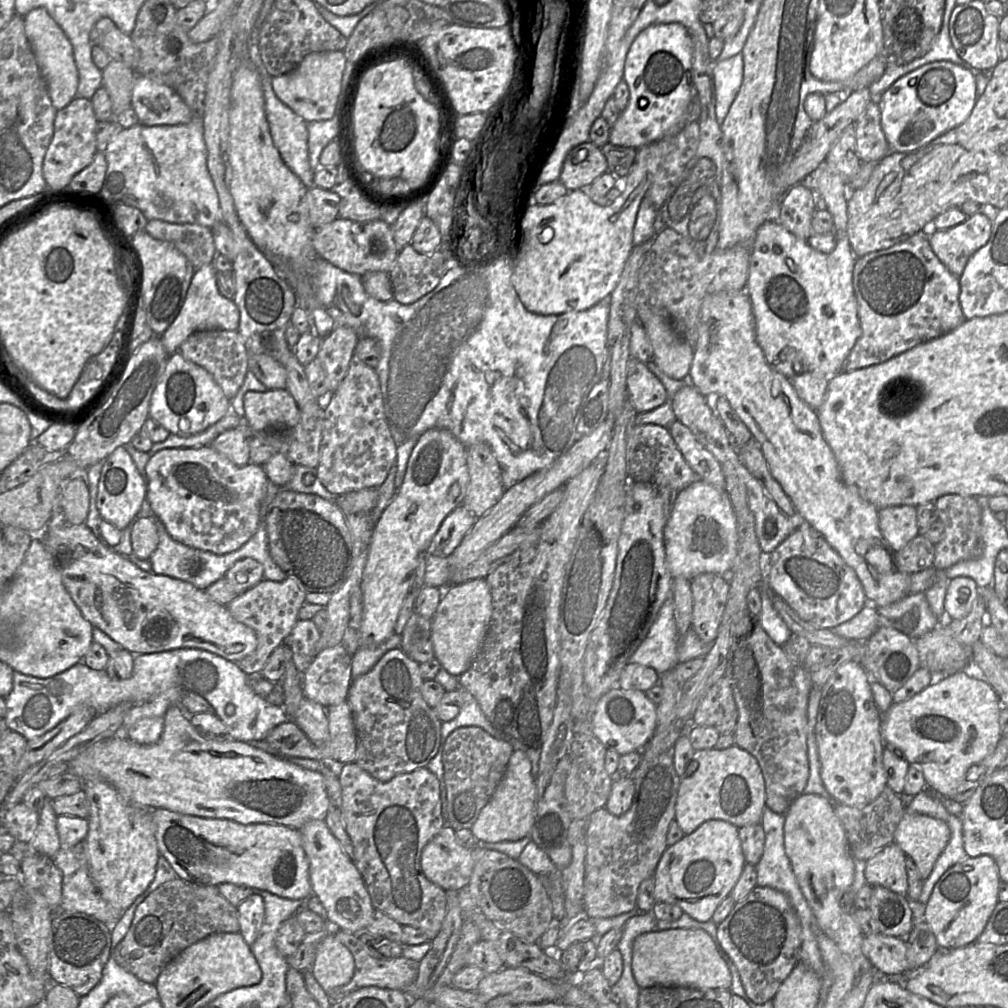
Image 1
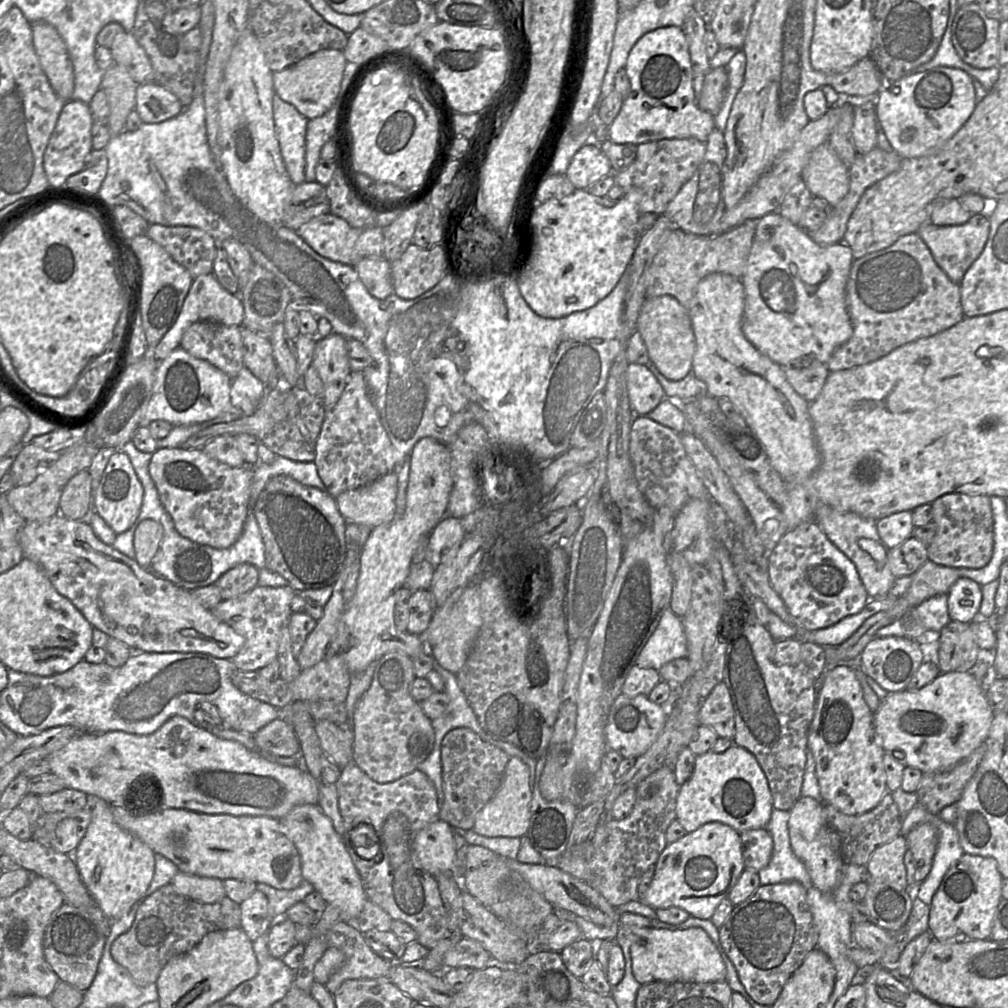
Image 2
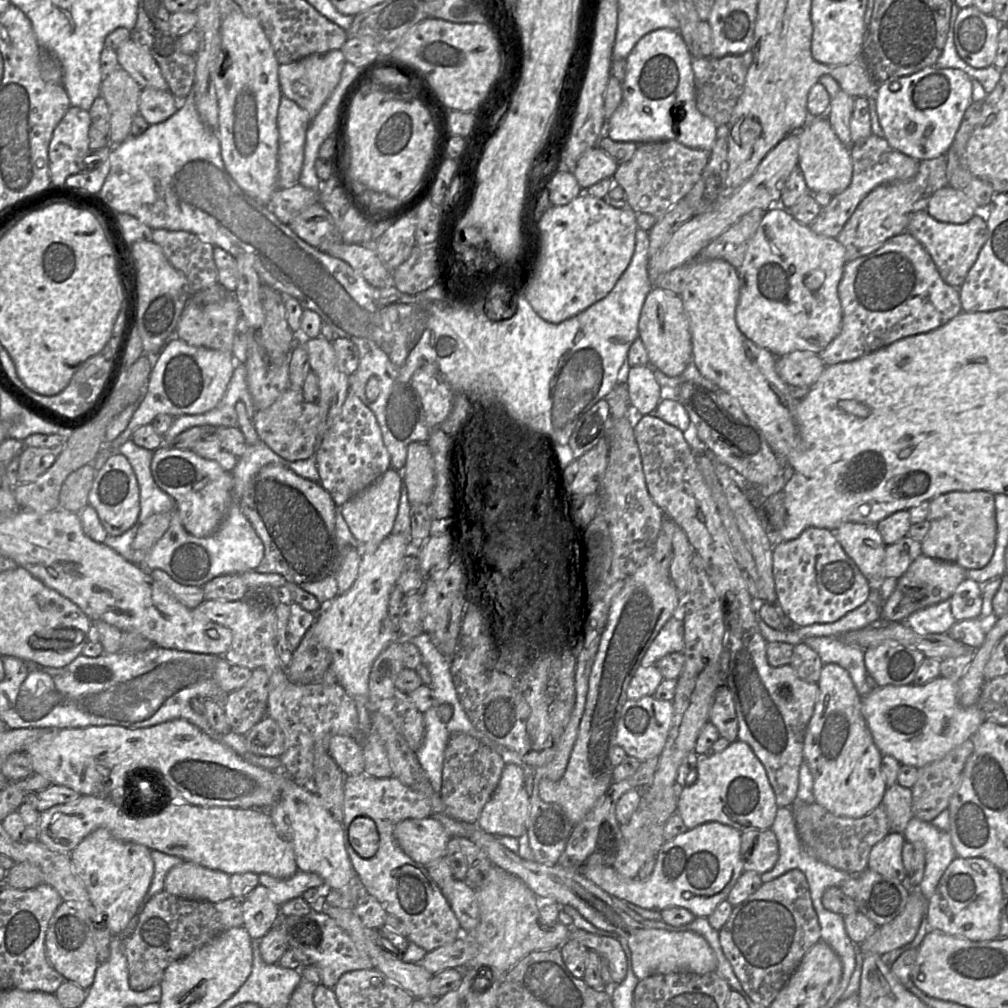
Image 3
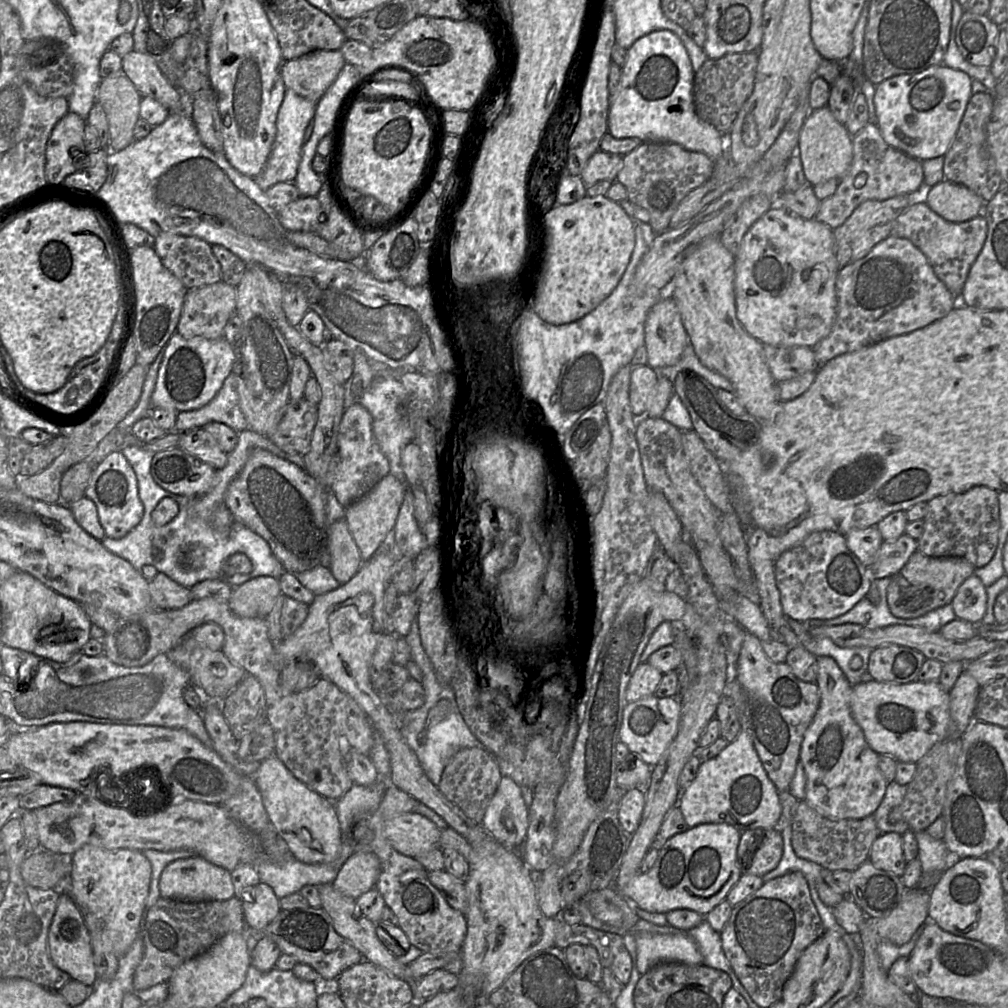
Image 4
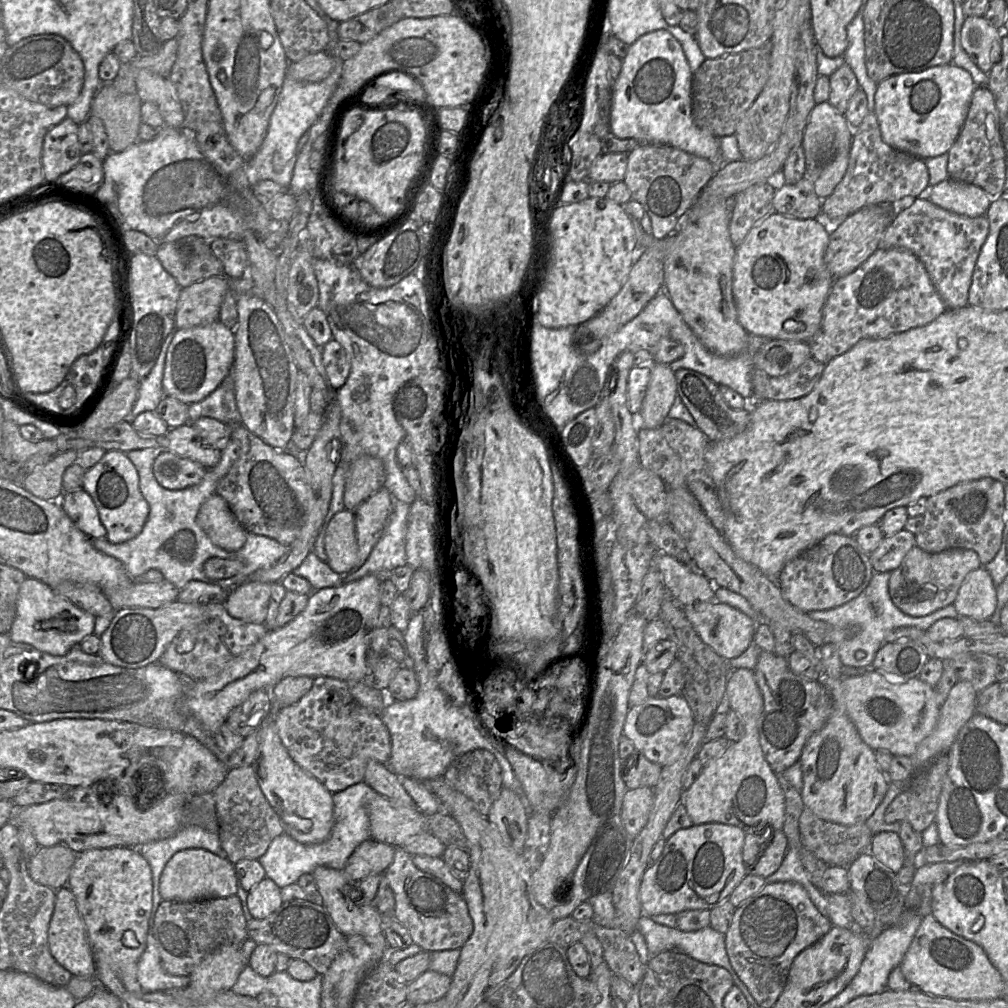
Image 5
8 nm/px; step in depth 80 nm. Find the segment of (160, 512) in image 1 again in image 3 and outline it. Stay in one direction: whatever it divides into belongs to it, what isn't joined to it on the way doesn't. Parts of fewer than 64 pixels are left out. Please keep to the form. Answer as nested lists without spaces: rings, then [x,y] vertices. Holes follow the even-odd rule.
[[[160,447],[153,452],[151,474],[159,488],[175,501],[182,525],[188,533],[201,538],[217,530],[232,502],[234,479],[231,472],[192,450]]]

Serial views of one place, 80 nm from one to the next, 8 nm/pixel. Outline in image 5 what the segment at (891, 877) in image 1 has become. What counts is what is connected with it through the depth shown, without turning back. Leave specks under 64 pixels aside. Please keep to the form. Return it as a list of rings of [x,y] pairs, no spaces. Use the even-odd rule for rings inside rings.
[[[892,831],[874,834],[870,844],[870,853],[896,874],[906,862],[905,849],[899,834]]]

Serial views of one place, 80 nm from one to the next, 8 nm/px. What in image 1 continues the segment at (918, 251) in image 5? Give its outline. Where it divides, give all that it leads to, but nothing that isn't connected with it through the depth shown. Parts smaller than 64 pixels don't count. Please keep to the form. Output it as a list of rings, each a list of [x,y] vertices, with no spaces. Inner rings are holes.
[[[979,211],[968,216],[963,223],[951,228],[934,230],[930,226],[929,242],[937,258],[953,275],[959,278],[969,258],[988,242],[991,227],[992,222],[990,218]]]

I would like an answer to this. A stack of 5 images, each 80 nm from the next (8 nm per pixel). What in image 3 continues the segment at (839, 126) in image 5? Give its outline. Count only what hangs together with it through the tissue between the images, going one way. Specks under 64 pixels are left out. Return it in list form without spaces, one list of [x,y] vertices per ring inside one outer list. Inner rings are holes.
[[[826,116],[810,118],[800,130],[799,167],[812,194],[825,192],[834,196],[849,186],[852,180],[850,148],[839,140]]]

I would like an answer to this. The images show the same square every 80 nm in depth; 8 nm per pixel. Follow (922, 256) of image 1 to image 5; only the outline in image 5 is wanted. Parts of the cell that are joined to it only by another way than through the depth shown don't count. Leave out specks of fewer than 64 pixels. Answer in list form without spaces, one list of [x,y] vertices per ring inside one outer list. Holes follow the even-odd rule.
[[[879,248],[854,271],[833,282],[821,326],[807,344],[811,356],[826,365],[862,339],[884,339],[925,326],[946,310],[926,268],[913,253]]]

